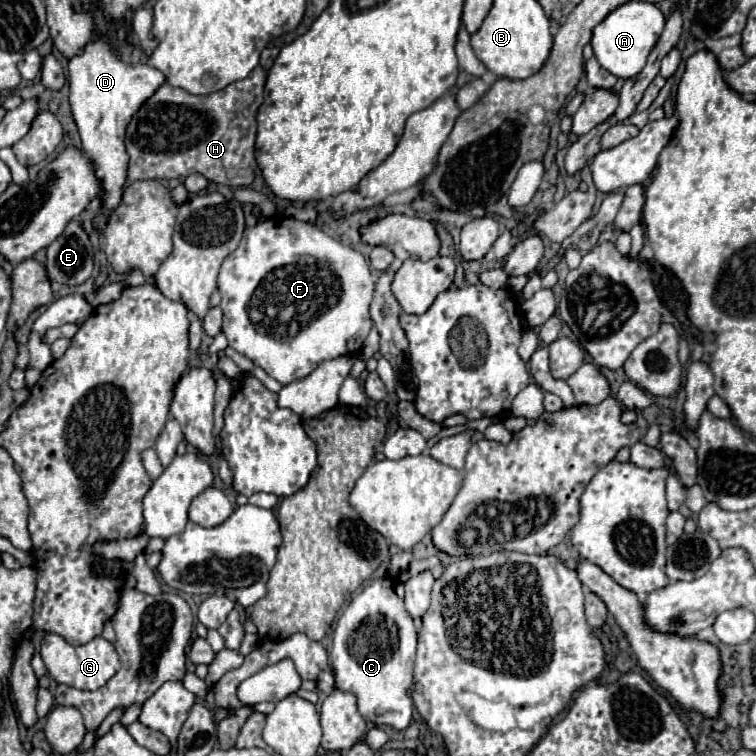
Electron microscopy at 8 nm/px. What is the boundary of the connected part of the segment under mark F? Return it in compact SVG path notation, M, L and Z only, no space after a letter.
M285 216L265 218L253 228L245 228L241 244L221 266L219 292L223 332L229 346L253 360L255 366L263 368L283 386L307 378L325 360L333 360L343 354L357 356L373 328L369 304L373 300L375 282L363 254L343 246L309 222Z

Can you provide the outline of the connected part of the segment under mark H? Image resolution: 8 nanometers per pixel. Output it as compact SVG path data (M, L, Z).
M257 66L245 80L207 96L193 96L169 84L159 86L127 126L125 148L129 154L129 170L125 186L135 180L171 180L193 172L229 188L249 186L257 174L257 112L263 104L265 82L267 68Z

